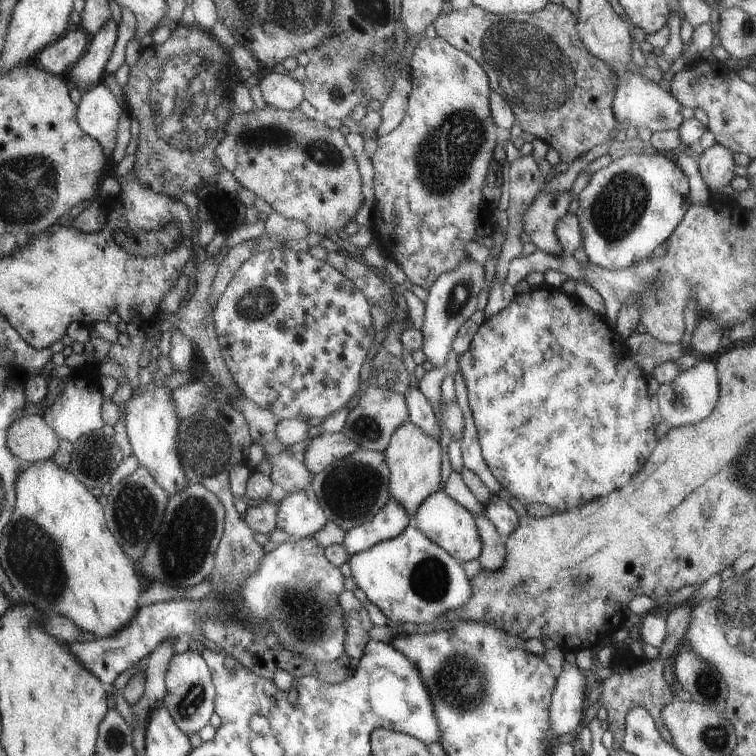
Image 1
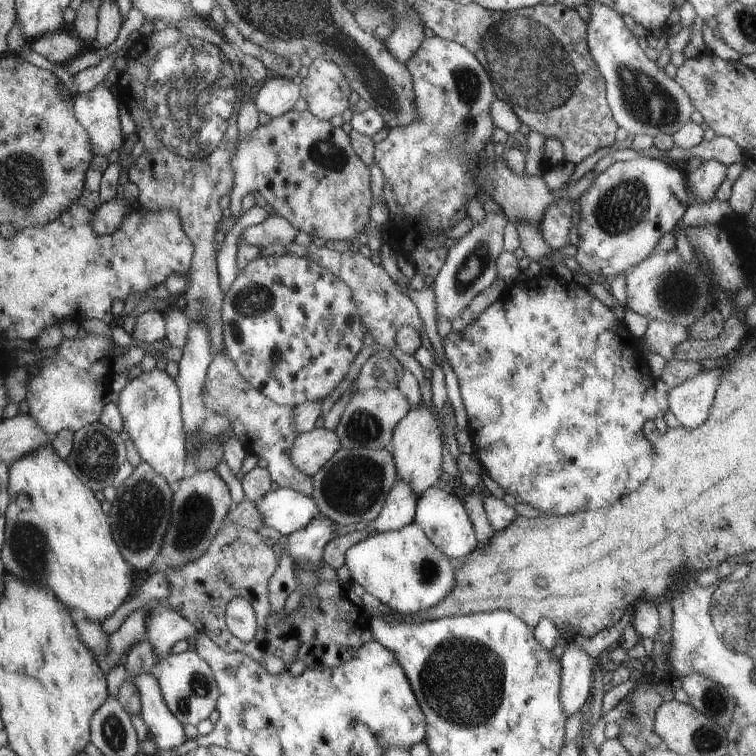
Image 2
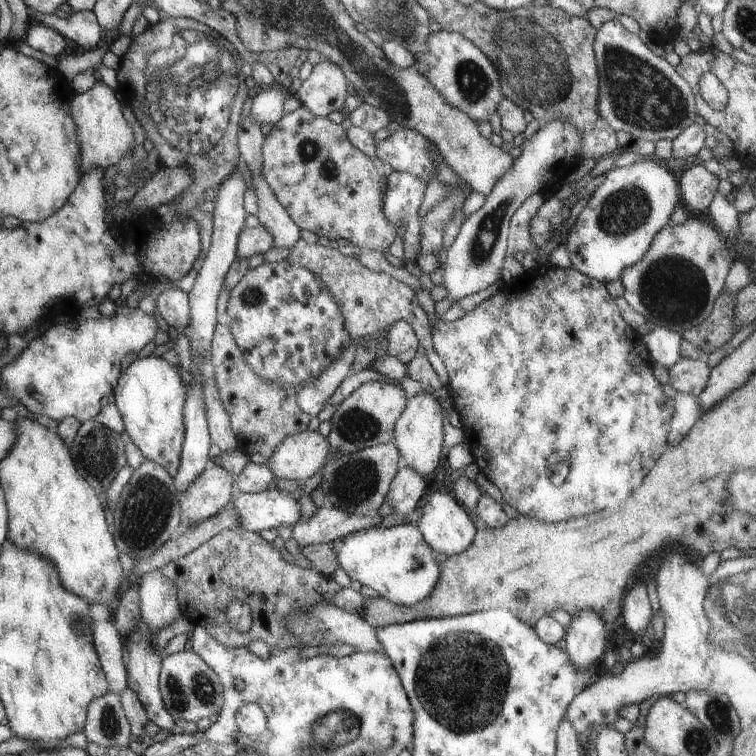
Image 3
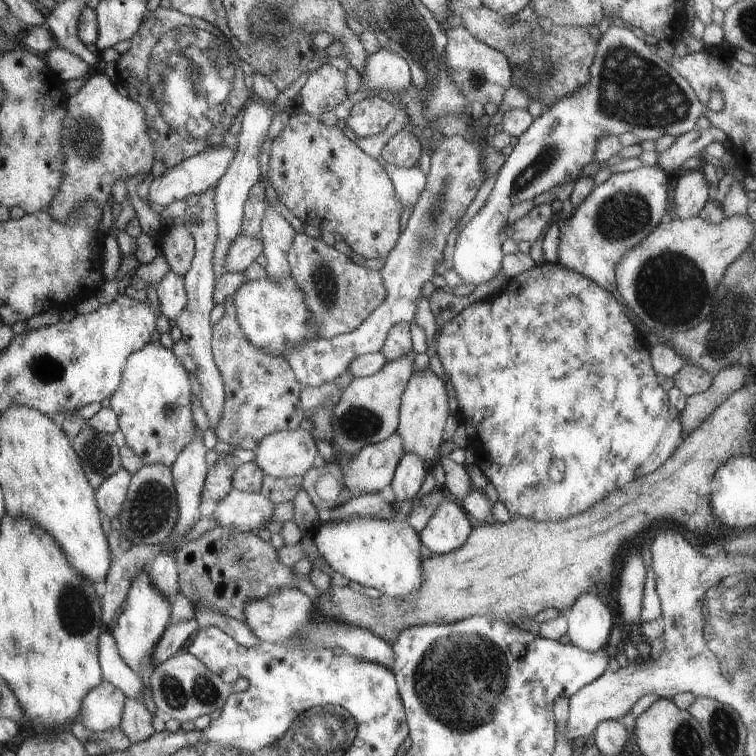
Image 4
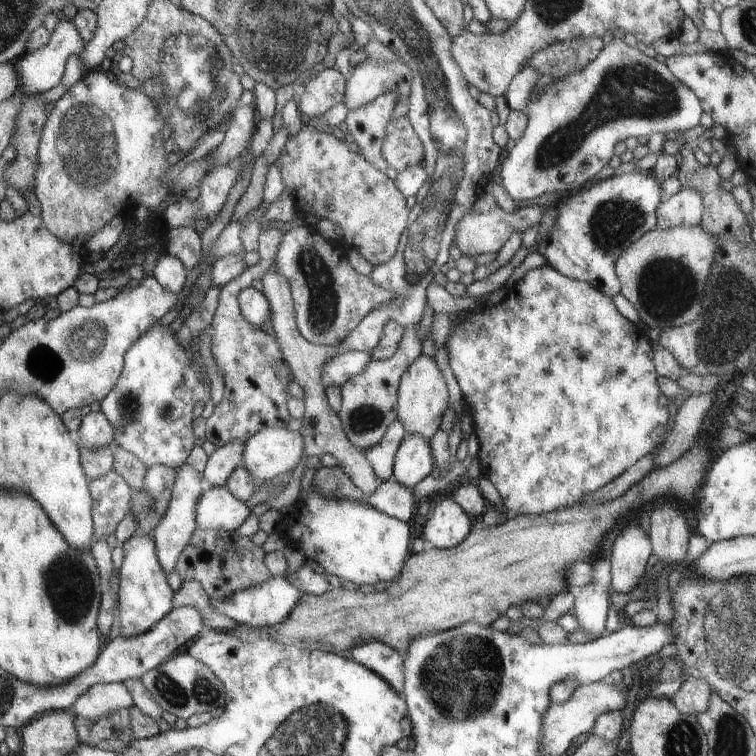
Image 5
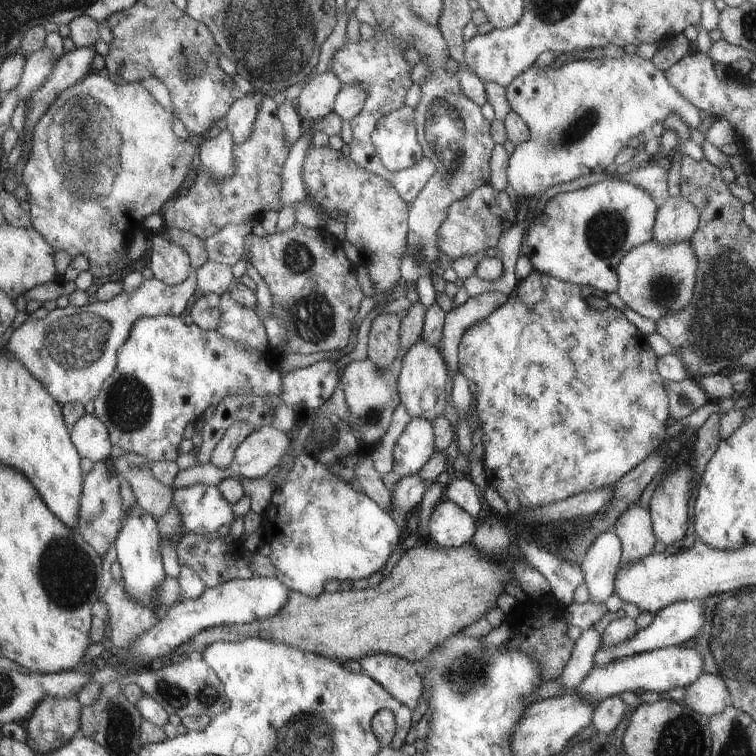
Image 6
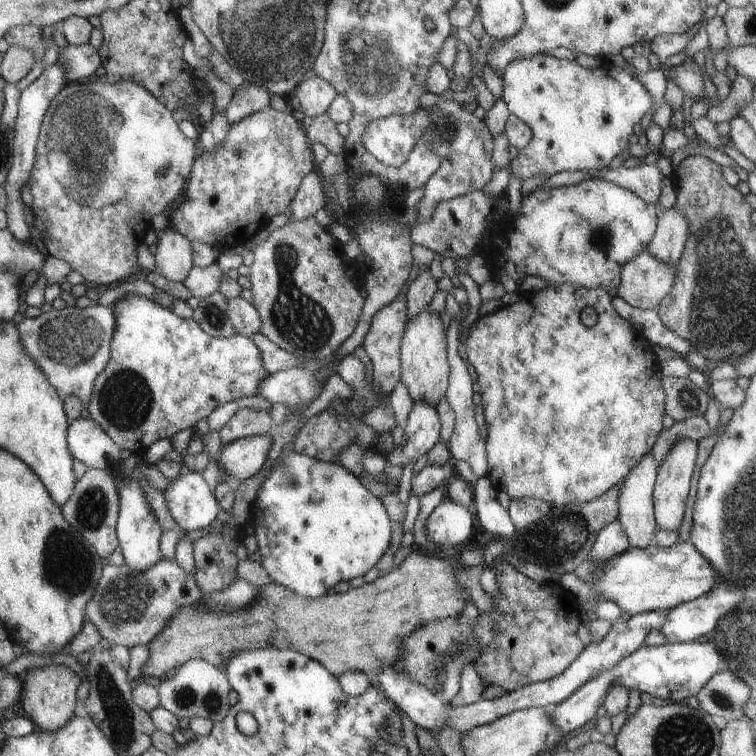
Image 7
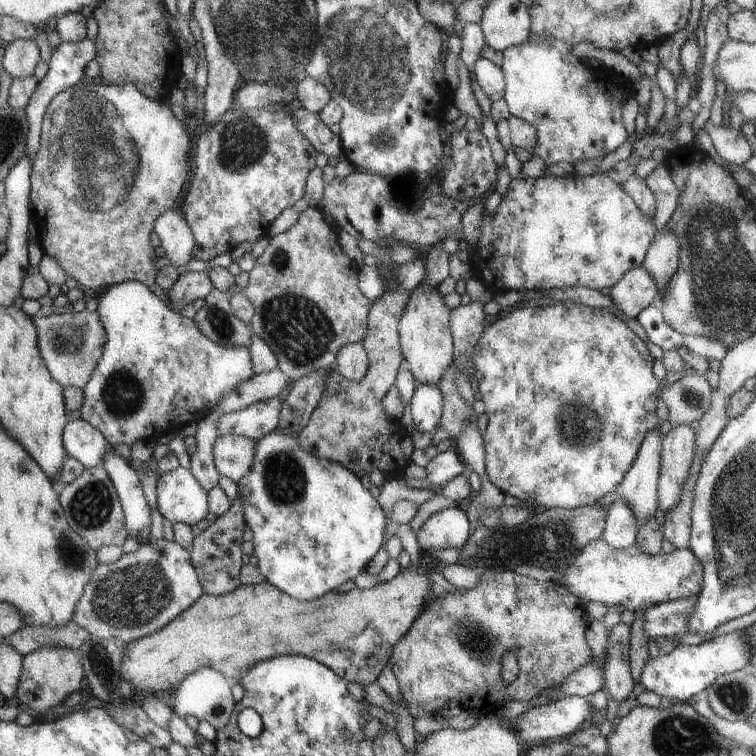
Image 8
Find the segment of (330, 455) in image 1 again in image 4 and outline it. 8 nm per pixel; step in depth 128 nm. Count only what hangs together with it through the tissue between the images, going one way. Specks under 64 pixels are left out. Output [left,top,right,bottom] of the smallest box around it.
[254,429,318,479]

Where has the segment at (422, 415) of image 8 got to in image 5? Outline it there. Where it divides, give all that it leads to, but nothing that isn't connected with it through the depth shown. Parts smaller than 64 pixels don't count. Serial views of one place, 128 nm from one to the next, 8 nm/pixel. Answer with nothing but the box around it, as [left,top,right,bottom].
[392,434,435,489]

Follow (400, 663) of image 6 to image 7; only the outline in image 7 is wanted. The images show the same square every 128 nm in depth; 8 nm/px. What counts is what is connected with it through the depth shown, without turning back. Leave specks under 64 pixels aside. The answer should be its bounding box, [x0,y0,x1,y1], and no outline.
[375,610,668,734]

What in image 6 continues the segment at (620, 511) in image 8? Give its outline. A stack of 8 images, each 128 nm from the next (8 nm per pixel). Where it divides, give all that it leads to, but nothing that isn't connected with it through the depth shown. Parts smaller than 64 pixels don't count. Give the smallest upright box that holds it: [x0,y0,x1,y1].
[581,530,622,603]

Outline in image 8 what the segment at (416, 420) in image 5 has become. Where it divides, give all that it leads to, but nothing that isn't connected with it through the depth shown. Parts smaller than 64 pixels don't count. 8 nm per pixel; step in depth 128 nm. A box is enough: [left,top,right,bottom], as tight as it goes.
[400,287,454,386]

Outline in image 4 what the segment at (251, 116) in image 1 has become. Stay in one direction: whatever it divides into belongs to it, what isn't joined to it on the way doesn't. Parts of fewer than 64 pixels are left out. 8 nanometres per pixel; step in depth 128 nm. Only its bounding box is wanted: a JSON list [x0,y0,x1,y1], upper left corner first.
[269,107,402,259]

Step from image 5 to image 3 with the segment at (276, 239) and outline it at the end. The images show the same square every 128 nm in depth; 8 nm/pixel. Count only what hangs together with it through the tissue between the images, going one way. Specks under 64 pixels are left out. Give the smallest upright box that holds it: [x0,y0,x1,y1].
[210,320,311,459]

